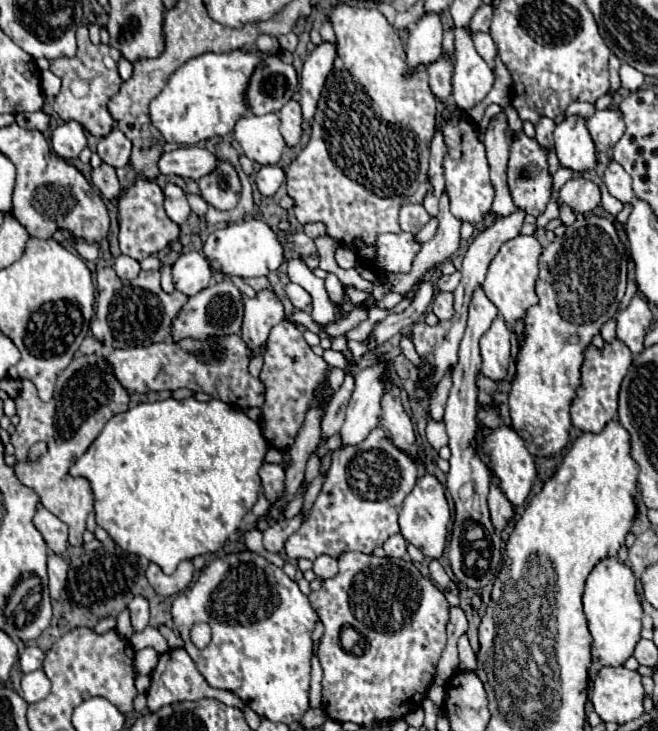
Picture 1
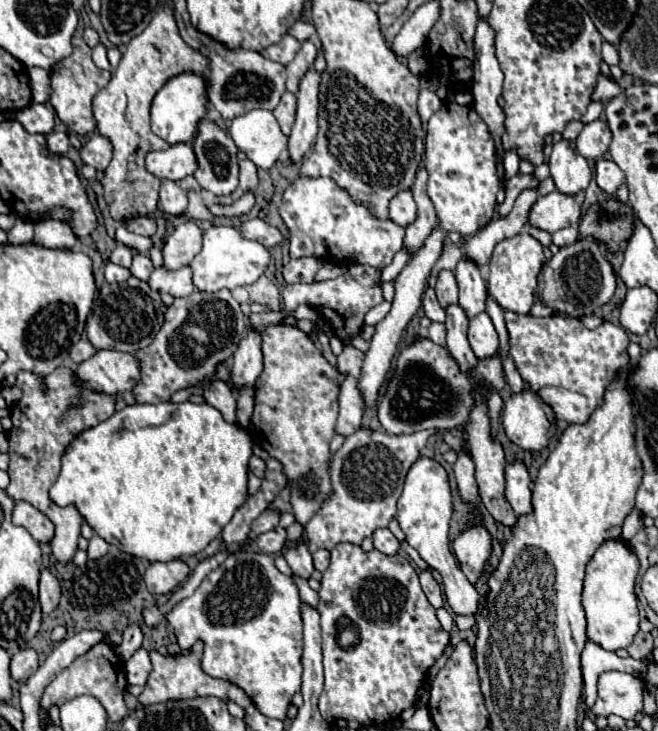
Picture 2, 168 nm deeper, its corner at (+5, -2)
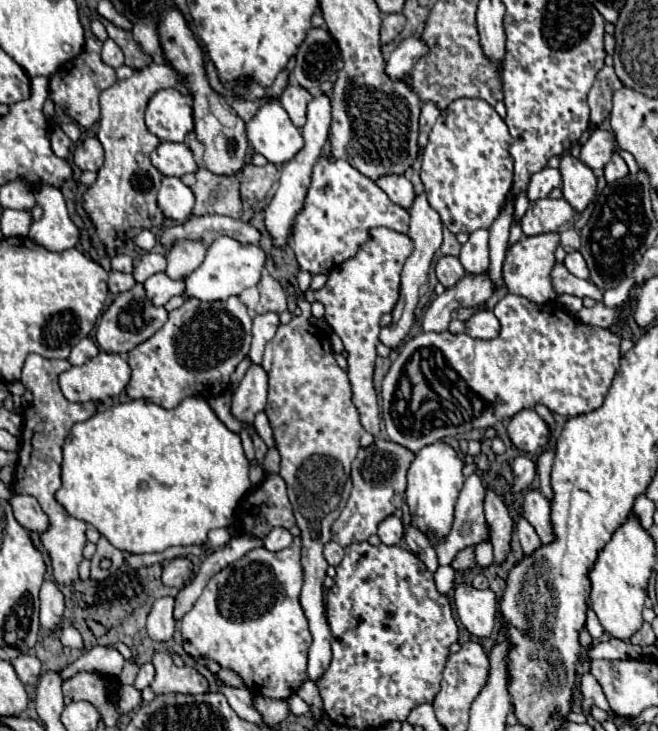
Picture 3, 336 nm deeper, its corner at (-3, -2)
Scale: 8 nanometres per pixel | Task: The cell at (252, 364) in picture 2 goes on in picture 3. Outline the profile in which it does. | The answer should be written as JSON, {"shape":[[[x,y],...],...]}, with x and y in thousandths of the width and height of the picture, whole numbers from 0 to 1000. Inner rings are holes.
{"shape":[[[381,499],[372,510],[369,521],[363,524],[360,535],[354,538],[351,549],[351,568],[372,581],[381,581],[388,568],[403,560],[406,546],[406,513],[400,502]]]}

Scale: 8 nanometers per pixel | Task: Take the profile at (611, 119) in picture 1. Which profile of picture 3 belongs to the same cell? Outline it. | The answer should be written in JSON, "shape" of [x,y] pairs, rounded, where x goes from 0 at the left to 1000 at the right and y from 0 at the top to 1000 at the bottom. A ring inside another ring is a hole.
{"shape":[[[904,176],[883,201],[883,220],[898,231],[916,231],[935,207],[935,187],[919,176]]]}

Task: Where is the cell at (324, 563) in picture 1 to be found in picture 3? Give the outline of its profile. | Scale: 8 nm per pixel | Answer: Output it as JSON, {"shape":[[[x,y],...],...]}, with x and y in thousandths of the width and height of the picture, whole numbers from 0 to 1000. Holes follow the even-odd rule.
{"shape":[[[500,740],[494,746],[494,765],[497,765],[500,773],[512,776],[518,770],[518,765],[521,765],[521,748],[515,743],[509,743],[509,740]]]}

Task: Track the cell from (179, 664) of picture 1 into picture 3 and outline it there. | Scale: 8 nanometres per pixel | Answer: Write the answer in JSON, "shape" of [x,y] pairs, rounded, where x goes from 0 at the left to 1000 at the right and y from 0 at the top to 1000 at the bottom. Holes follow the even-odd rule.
{"shape":[[[236,893],[233,904],[236,910],[236,932],[229,934],[229,943],[236,951],[242,948],[312,948],[318,934],[315,929],[299,921],[290,910],[269,912],[257,893]]]}

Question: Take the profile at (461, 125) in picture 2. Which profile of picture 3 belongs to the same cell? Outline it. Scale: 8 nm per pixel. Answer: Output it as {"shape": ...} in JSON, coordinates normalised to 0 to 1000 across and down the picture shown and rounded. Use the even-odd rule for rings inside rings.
{"shape":[[[701,133],[670,152],[664,168],[652,182],[652,196],[643,207],[640,248],[652,280],[667,291],[673,308],[685,319],[716,319],[722,313],[743,313],[746,305],[758,297],[761,286],[767,283],[774,256],[780,250],[780,218],[774,212],[777,196],[780,187],[774,185],[767,166],[734,135]]]}

